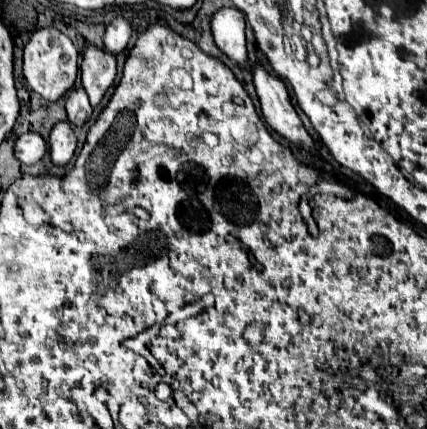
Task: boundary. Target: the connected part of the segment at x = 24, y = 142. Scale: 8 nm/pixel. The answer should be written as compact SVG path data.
M25 132L15 142L15 156L23 164L35 164L47 154L47 142L37 132Z

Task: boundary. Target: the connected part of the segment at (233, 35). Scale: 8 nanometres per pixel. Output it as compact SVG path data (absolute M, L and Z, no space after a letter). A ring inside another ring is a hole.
M219 8L211 18L215 44L239 66L247 64L245 50L245 16L237 8Z

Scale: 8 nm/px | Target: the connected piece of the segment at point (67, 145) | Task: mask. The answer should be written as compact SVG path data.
M69 122L55 124L51 130L51 136L49 136L51 160L59 166L67 164L75 154L75 146L77 146L77 136L73 132L73 126Z

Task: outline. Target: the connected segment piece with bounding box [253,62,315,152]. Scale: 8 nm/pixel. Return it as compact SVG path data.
M255 62L253 64L253 84L255 84L257 96L261 102L265 122L289 142L309 152L315 152L313 140L303 128L303 122L291 104L291 96L289 96L285 82L279 76L267 72L263 64Z

